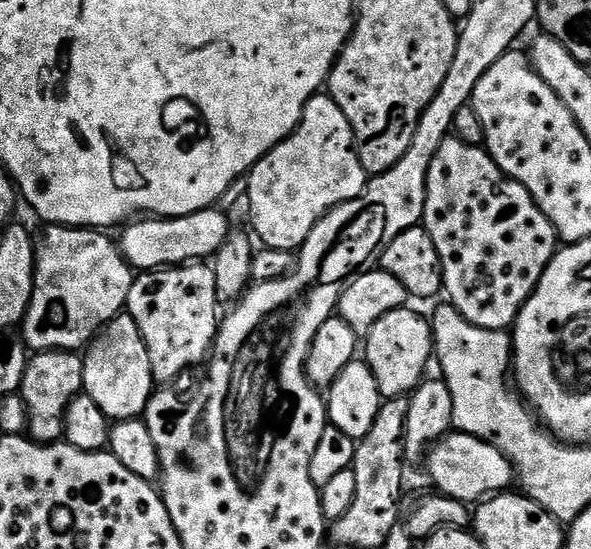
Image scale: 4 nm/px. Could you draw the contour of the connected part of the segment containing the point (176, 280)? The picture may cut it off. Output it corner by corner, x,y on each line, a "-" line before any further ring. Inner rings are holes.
194,261
180,267
162,267
160,271
147,271
134,278
127,313
139,325
139,333
147,345
154,384
172,384
188,372
185,371
188,367
200,368
206,362
207,356
213,350
213,342
217,340
217,307
219,308
219,300
215,289
215,273
212,266
204,262

